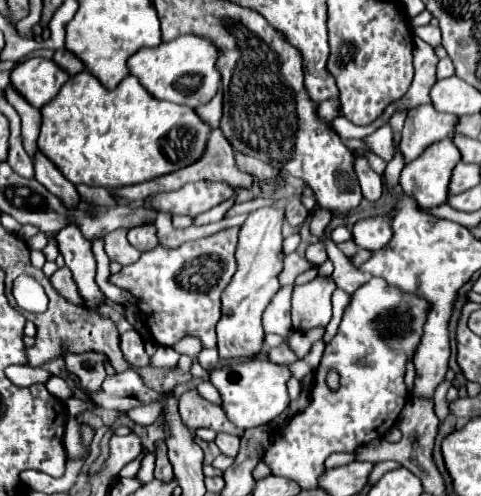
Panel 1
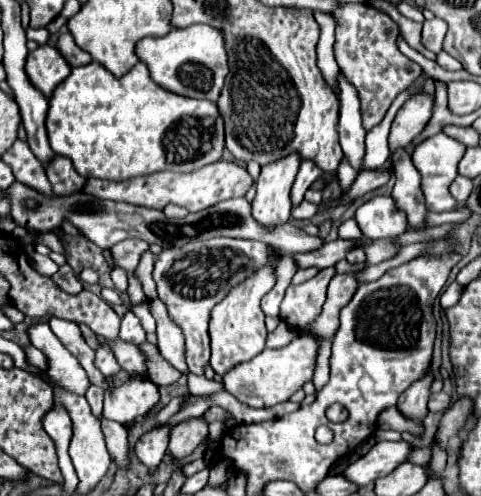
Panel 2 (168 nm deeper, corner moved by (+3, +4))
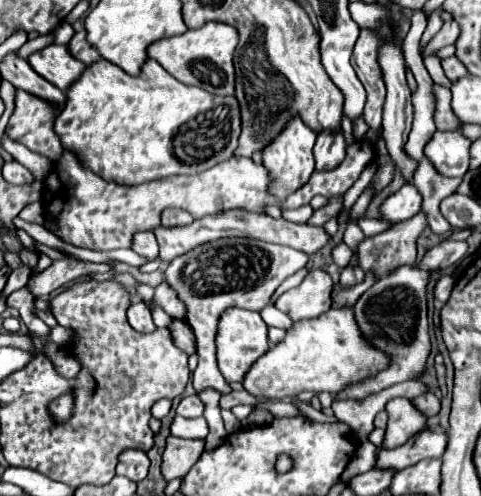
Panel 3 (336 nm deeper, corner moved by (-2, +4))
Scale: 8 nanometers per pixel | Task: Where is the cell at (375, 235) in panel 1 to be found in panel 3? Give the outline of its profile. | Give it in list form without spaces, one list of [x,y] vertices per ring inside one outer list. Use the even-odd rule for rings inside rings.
[[[404,184],[398,192],[390,194],[382,206],[380,206],[380,218],[390,224],[400,224],[402,220],[408,220],[410,216],[416,216],[420,212],[422,196],[412,184]]]

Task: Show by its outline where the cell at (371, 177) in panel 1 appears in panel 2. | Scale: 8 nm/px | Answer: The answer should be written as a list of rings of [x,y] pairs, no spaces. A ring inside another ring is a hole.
[[[339,72],[337,74],[337,88],[339,88],[339,142],[345,156],[351,160],[353,168],[359,170],[365,154],[365,130],[361,126],[361,100],[357,88],[349,84],[349,80]]]

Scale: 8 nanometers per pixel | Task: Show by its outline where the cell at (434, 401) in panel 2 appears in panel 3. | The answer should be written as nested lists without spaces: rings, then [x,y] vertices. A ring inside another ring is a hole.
[[[432,392],[424,394],[424,396],[418,396],[412,400],[418,410],[422,410],[426,416],[436,416],[440,412],[440,398],[436,398]]]

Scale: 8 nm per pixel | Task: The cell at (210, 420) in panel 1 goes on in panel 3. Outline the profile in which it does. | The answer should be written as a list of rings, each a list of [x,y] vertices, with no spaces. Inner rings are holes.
[[[168,436],[164,462],[162,462],[164,478],[172,480],[188,474],[190,468],[198,462],[202,450],[204,450],[204,440],[186,440],[186,438]]]

